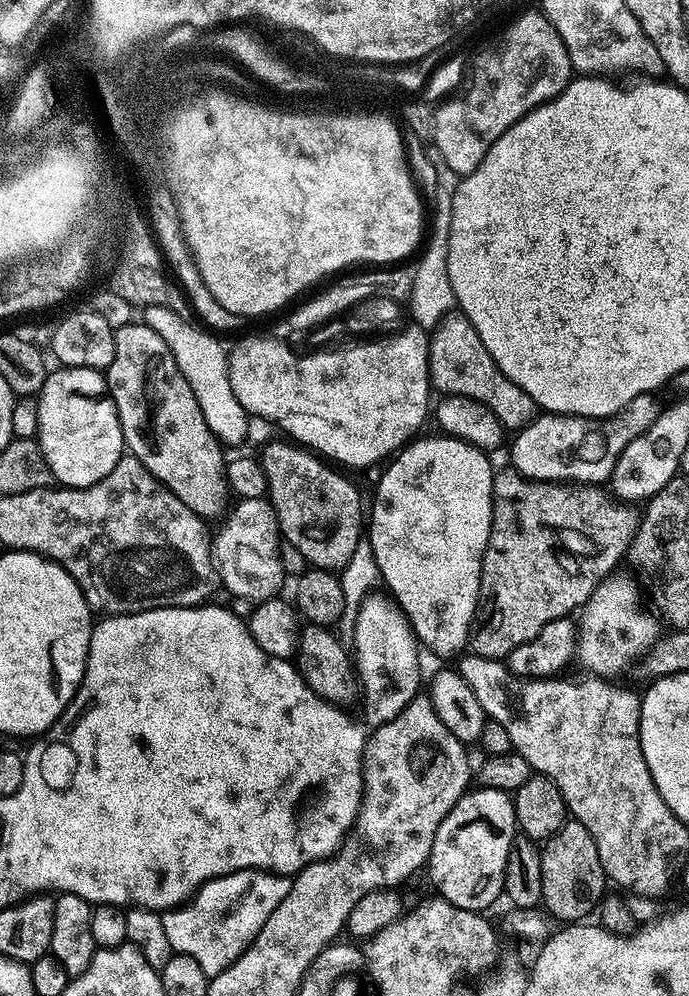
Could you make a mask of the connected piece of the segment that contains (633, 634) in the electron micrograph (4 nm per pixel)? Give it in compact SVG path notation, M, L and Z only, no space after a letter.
M613 574L590 594L584 607L578 612L578 631L576 633L575 659L585 668L585 673L600 678L616 678L636 659L647 657L657 640L661 639L661 621L644 609L640 588L628 576Z

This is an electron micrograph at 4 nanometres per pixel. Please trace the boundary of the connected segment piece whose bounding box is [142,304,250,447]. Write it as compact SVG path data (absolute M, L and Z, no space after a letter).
M165 304L150 306L142 312L142 323L150 326L150 330L154 330L154 334L158 334L158 338L162 338L166 346L170 346L170 354L174 354L174 362L178 362L182 378L190 382L190 390L194 390L194 398L198 398L198 406L202 406L203 418L211 432L223 445L236 446L242 443L248 434L250 417L238 402L238 398L234 398L234 390L230 390L229 349L220 345L219 335L213 334L191 319L188 321L188 318L185 313L167 308Z

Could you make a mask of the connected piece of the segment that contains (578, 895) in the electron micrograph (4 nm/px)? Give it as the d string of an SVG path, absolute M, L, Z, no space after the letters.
M568 818L557 832L543 841L540 849L540 861L542 862L542 904L549 917L557 916L562 922L584 922L588 916L597 911L600 901L606 893L606 877L602 870L602 862L598 858L598 846L594 838L590 838L590 830L582 826L577 820Z

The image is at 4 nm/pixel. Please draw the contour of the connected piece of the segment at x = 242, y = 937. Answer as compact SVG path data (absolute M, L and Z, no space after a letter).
M244 868L240 872L231 872L208 880L187 903L165 911L162 915L162 926L166 930L166 938L170 938L173 953L194 958L194 962L202 966L202 970L209 978L226 971L252 945L258 930L266 926L266 918L270 918L278 902L282 902L282 898L290 894L291 885L289 877L258 868Z

